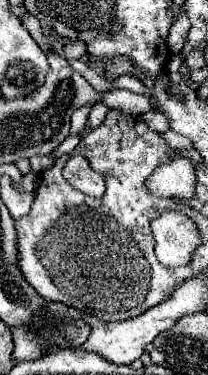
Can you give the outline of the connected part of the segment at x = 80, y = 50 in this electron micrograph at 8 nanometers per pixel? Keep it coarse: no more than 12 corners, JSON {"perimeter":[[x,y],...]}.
{"perimeter":[[70,42],[64,52],[66,58],[84,58],[86,44]]}

